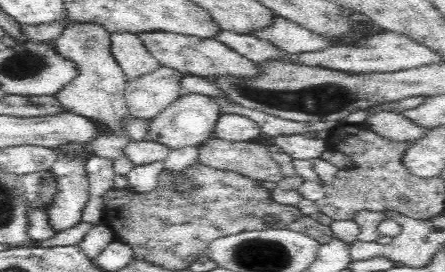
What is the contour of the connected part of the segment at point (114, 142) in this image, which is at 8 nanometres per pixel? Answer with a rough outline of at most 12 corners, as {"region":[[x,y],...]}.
{"region":[[102,24],[53,41],[77,76],[55,95],[102,128],[89,153],[115,161],[129,137],[128,80]]}

